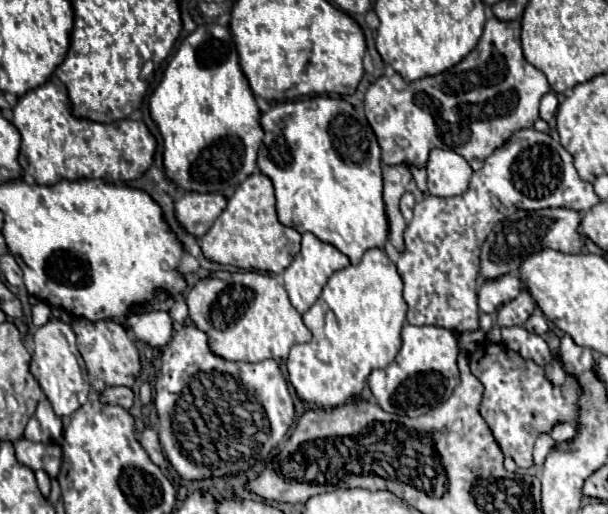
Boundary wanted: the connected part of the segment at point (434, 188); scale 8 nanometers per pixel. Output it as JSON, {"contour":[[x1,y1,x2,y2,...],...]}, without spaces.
{"contour":[[433,149,427,163,427,191,435,197,455,197,467,191,473,171,469,163,447,149]]}

